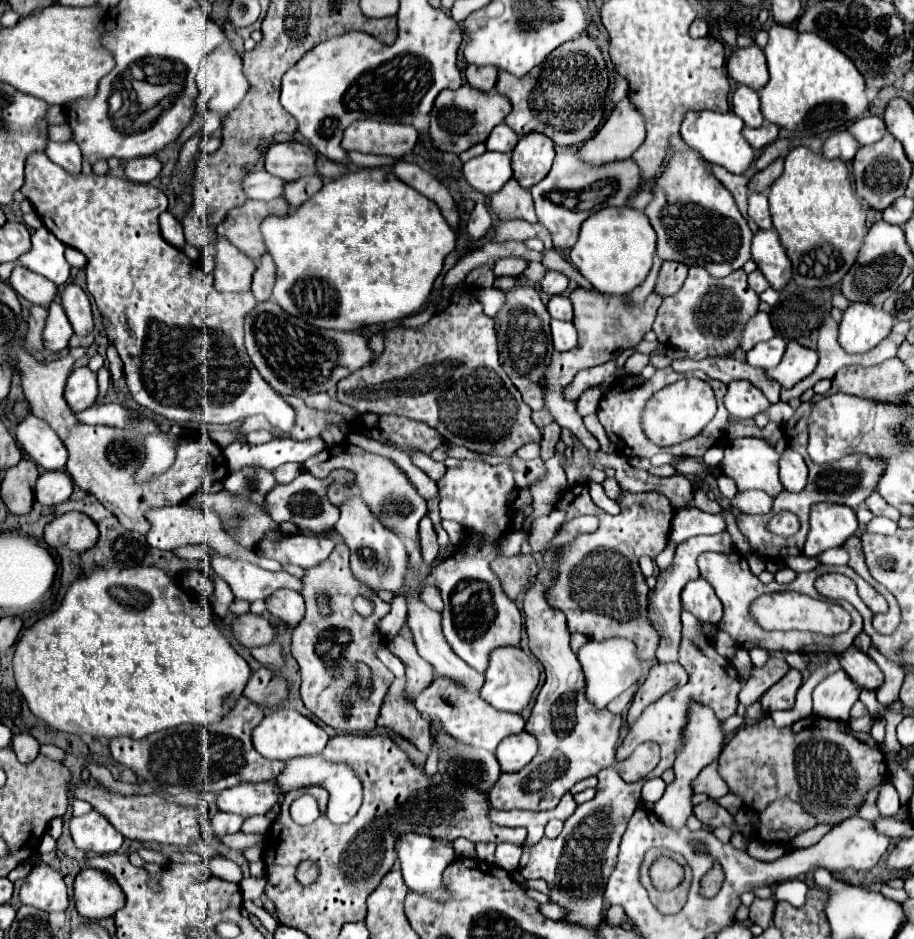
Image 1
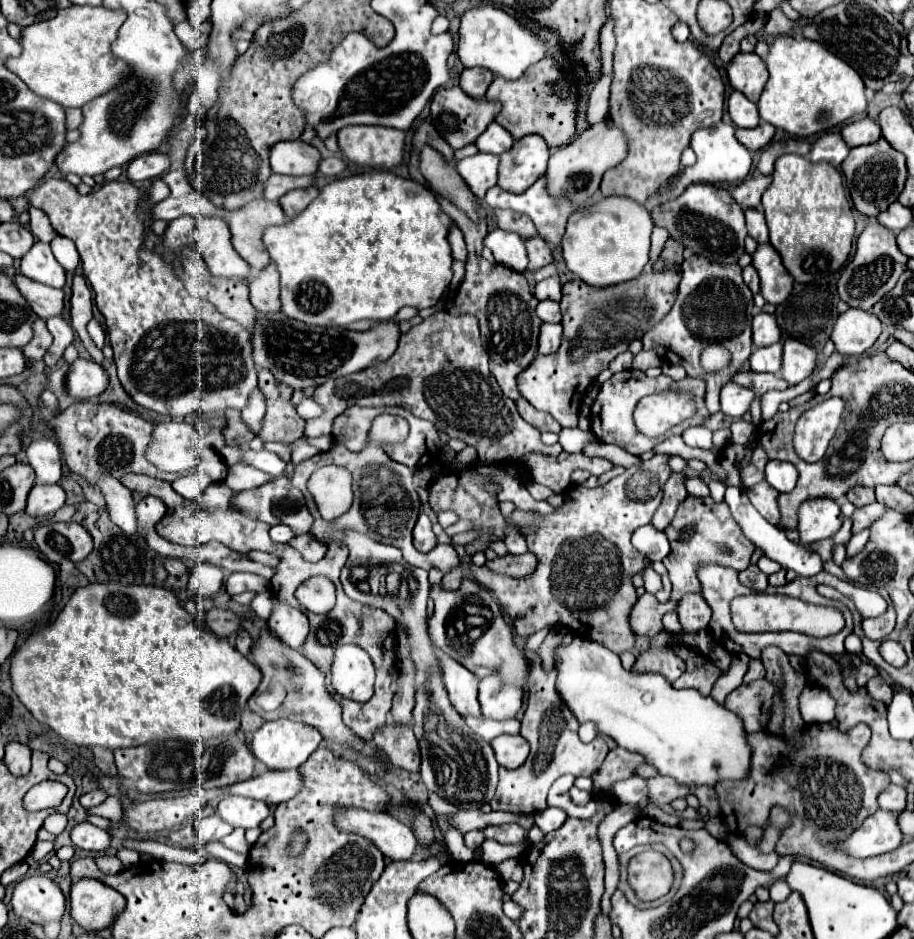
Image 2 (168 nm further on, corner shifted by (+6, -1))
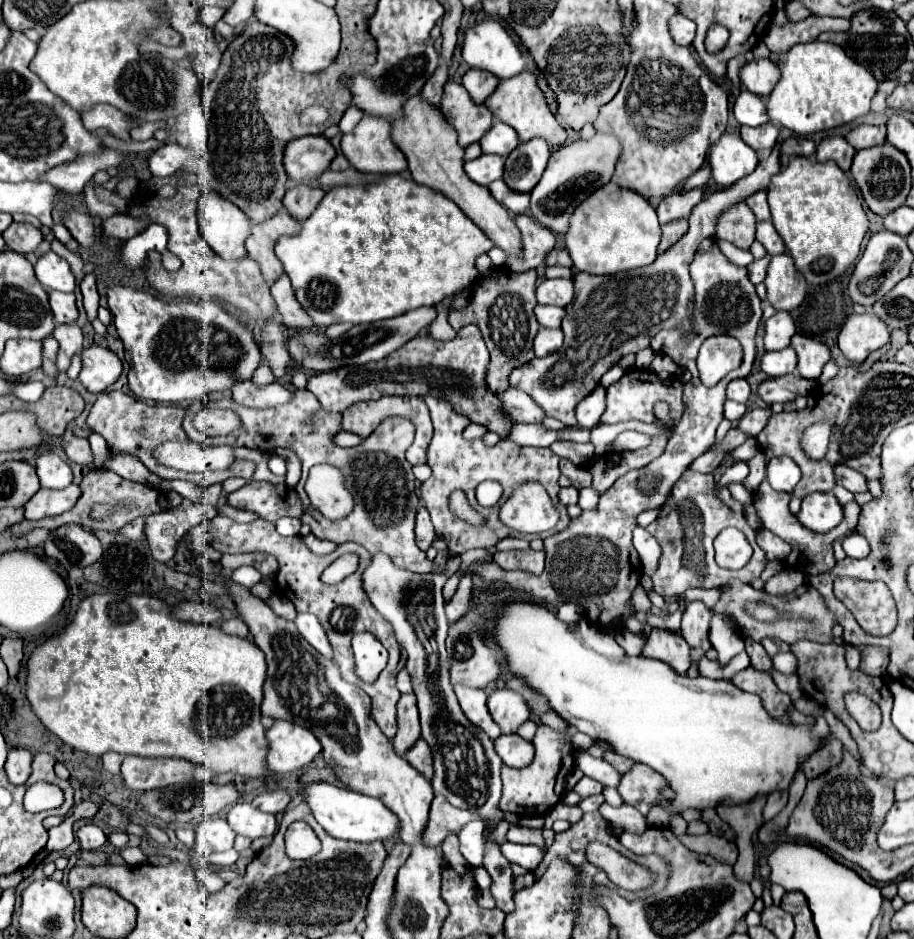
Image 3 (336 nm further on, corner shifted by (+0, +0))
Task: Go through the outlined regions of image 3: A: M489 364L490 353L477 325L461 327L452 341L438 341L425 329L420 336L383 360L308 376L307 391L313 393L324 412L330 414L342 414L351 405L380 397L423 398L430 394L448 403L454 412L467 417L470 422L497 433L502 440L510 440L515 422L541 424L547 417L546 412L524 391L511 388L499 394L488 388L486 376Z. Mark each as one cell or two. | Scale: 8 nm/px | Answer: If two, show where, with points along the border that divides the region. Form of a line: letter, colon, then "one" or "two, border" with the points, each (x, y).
A: two, border (499, 394), (498, 397), (502, 407), (515, 421)

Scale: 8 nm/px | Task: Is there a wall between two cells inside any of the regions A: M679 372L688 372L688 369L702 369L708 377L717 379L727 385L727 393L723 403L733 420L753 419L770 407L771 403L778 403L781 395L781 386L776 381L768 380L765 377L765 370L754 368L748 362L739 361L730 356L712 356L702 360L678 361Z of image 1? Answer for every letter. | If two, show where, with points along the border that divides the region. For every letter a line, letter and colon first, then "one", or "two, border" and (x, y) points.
A: two, border (727, 386), (736, 379), (747, 379), (754, 383), (771, 402)

